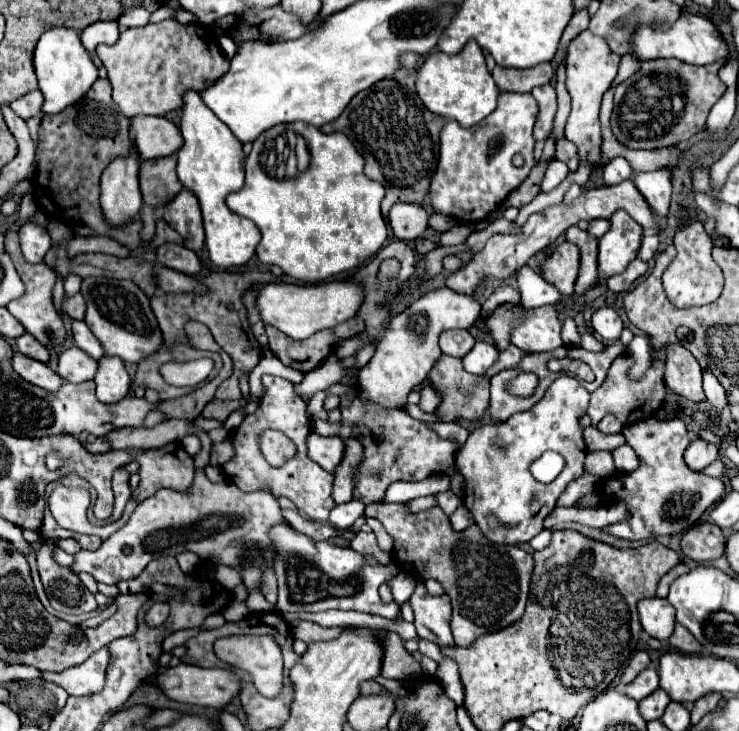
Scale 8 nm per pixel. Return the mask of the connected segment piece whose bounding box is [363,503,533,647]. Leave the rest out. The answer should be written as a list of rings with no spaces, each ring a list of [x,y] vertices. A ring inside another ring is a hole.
[[[375,503],[367,505],[363,515],[381,521],[395,539],[393,559],[403,571],[423,571],[423,581],[433,577],[443,585],[451,597],[451,631],[455,645],[467,647],[475,637],[501,631],[523,615],[533,573],[531,553],[517,545],[491,543],[485,535],[481,549],[481,529],[473,525],[461,533],[453,531],[447,515],[439,507],[411,515],[403,503]]]

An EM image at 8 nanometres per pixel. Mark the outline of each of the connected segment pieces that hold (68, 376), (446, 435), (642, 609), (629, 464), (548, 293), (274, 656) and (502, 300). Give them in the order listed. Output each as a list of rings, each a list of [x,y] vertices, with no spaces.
[[[71,347],[59,355],[59,369],[57,373],[69,383],[83,383],[95,377],[97,361],[91,359],[85,351]]]
[[[437,422],[437,423],[425,423],[429,425],[433,431],[435,431],[439,437],[443,439],[451,439],[456,444],[457,448],[461,448],[467,437],[469,436],[469,431],[462,427],[457,422],[445,423],[445,422]]]
[[[653,597],[653,599],[639,601],[639,617],[641,617],[643,629],[651,637],[659,641],[671,637],[673,625],[675,625],[675,609],[667,599]]]
[[[625,443],[625,445],[621,445],[621,447],[617,447],[611,455],[613,455],[615,467],[617,467],[619,471],[631,473],[639,467],[639,459],[637,459],[635,451],[633,451],[627,443]]]
[[[529,265],[521,267],[517,271],[517,285],[521,293],[521,305],[527,309],[543,307],[543,305],[555,305],[561,299],[561,293],[545,283],[537,271],[533,271]]]
[[[229,635],[215,641],[215,653],[217,657],[237,669],[243,669],[251,675],[253,685],[257,691],[265,697],[275,697],[283,689],[283,657],[281,649],[275,645],[275,641],[268,635]]]
[[[501,285],[499,289],[495,289],[493,293],[491,293],[491,297],[483,303],[483,317],[489,317],[499,305],[505,305],[505,303],[519,303],[519,299],[517,299],[519,295],[517,295],[517,291],[515,289],[511,289],[509,285]]]

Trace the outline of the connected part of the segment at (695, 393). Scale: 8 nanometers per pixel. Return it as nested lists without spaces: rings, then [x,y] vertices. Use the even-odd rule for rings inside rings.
[[[669,345],[667,347],[667,363],[665,363],[665,385],[689,399],[691,403],[703,403],[705,393],[701,385],[701,367],[697,359],[681,345]]]

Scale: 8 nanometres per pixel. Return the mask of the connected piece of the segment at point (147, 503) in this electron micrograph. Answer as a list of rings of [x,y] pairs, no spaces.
[[[201,469],[195,471],[193,485],[187,491],[159,489],[149,499],[141,501],[131,513],[123,529],[115,531],[97,551],[79,551],[75,555],[75,573],[91,573],[99,583],[115,585],[121,579],[135,579],[149,561],[161,555],[179,555],[193,551],[201,559],[217,559],[221,565],[229,565],[243,575],[243,585],[251,591],[247,607],[253,613],[271,611],[273,605],[259,593],[259,581],[265,567],[273,565],[273,547],[269,541],[269,529],[283,521],[281,507],[273,495],[265,491],[243,493],[231,481],[211,483]]]

